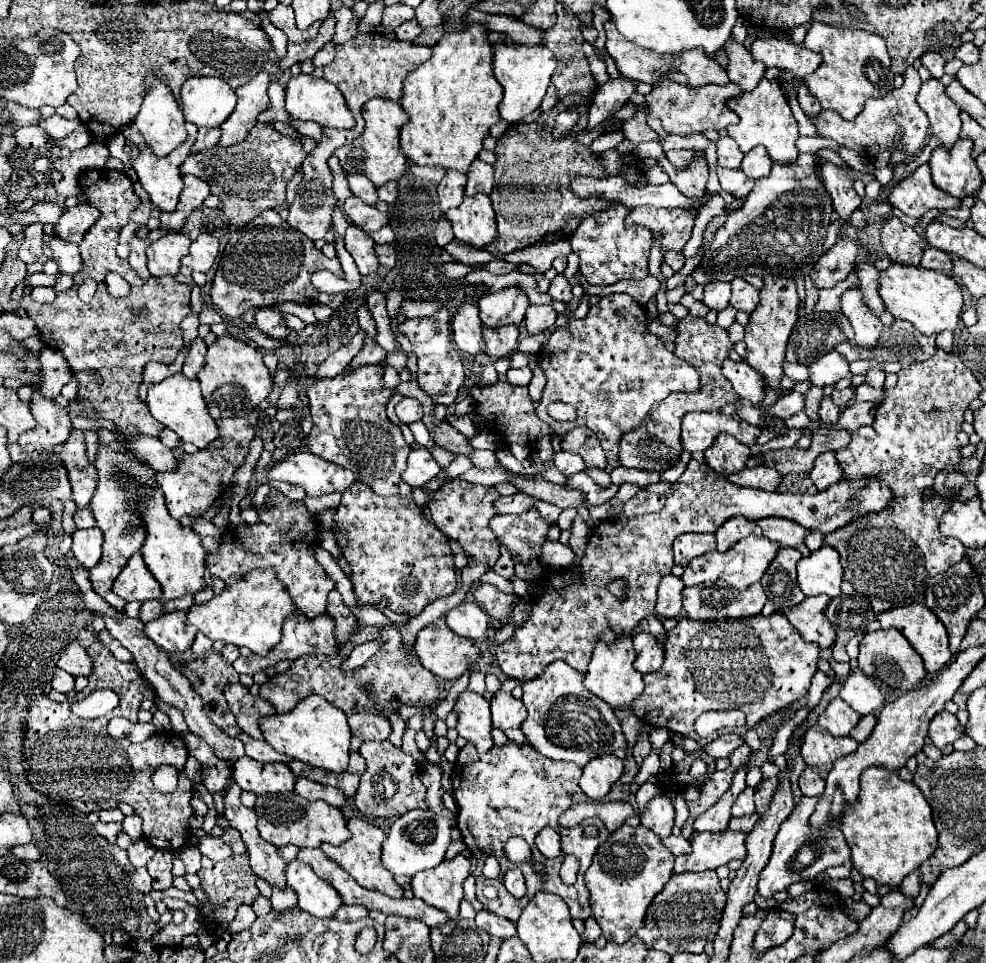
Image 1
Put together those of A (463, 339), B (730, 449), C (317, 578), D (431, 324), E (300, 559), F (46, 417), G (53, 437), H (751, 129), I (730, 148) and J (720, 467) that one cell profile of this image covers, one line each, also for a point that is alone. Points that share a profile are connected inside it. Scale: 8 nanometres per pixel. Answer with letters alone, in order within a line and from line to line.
A
B J
C E
D
F G
H
I

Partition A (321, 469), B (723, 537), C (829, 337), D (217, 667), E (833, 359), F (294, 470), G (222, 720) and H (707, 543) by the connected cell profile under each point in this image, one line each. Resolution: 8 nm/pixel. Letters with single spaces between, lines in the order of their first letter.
A F
B
C
D G
E
H

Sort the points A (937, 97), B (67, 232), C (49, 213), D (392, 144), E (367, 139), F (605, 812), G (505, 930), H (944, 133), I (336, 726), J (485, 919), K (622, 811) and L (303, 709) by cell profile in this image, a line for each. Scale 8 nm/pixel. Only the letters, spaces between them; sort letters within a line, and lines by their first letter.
A H
B
C
D E
F K
G J
I L

